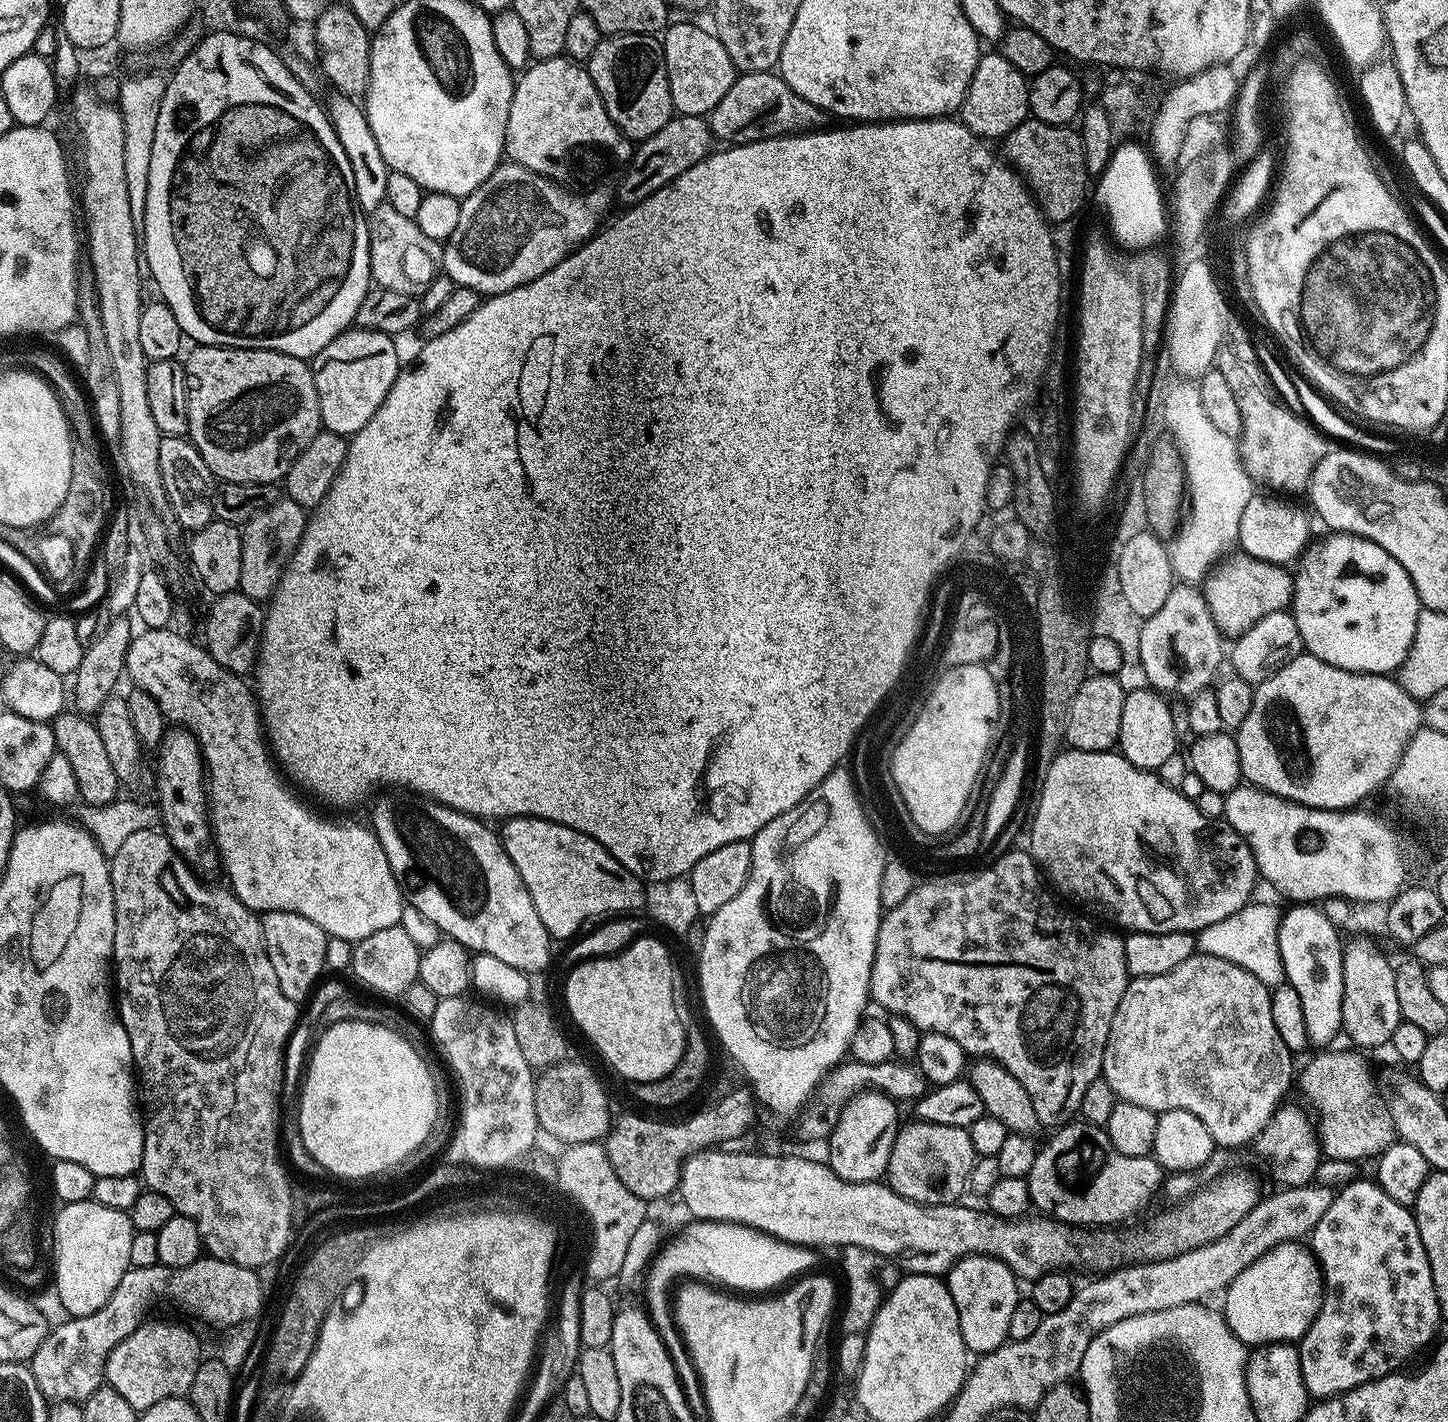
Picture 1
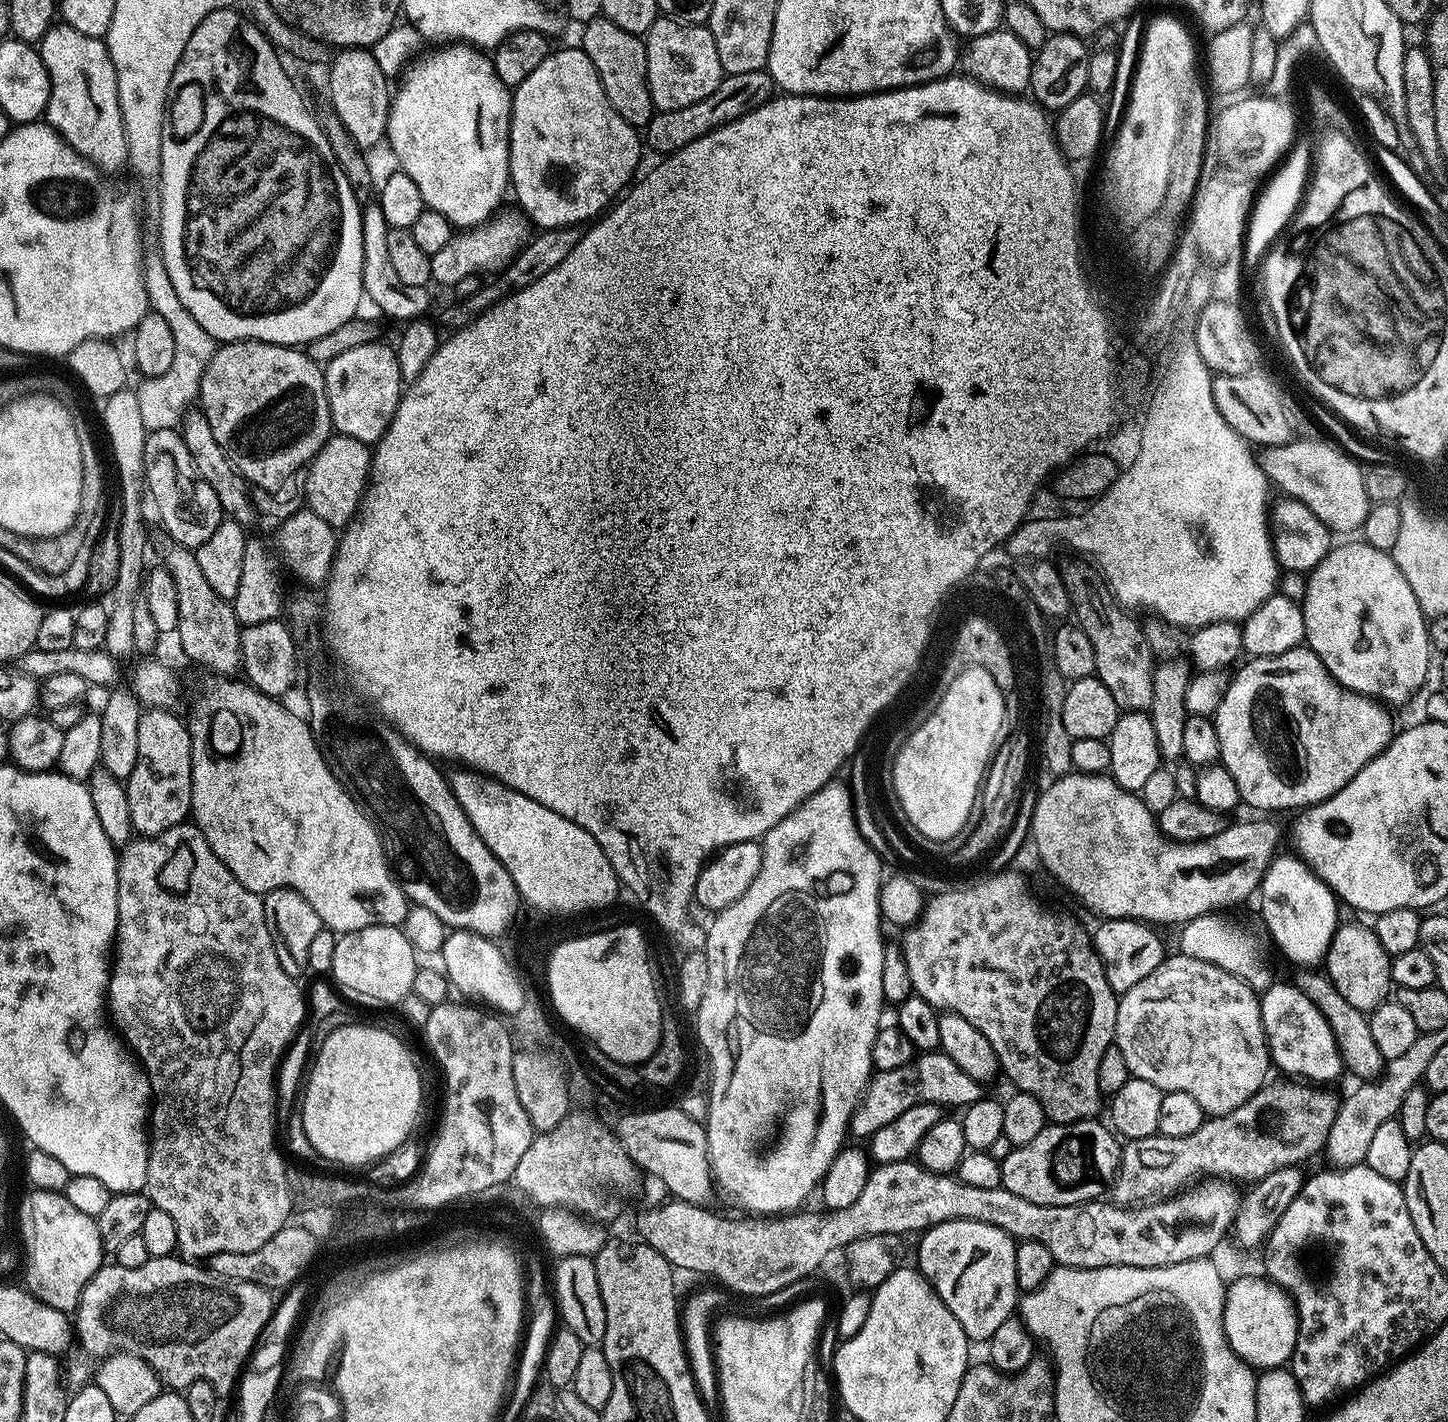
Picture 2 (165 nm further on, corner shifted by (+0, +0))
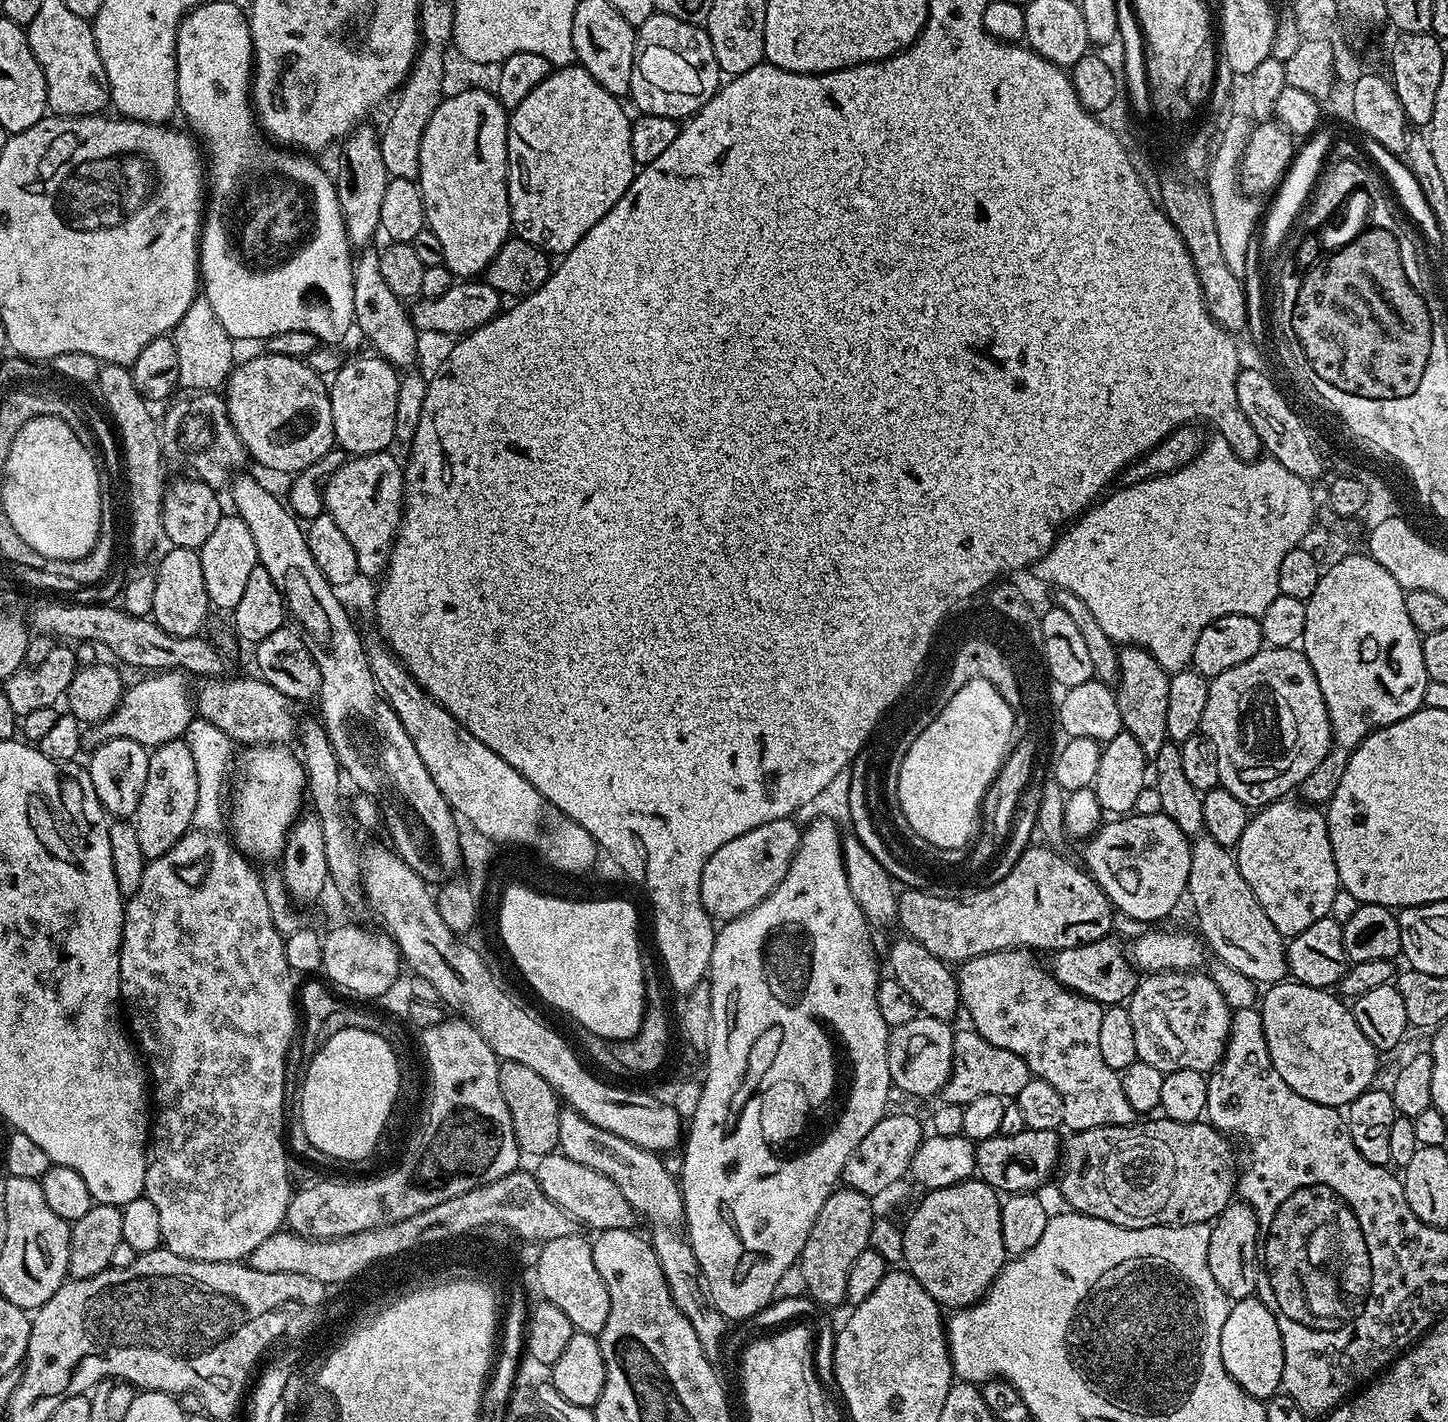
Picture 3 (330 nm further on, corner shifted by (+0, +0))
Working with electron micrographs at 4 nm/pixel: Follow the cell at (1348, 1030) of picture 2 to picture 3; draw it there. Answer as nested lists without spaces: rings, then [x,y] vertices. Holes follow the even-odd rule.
[[[1201,834],[1191,841],[1192,857],[1190,858],[1190,878],[1188,892],[1192,904],[1196,907],[1196,920],[1200,923],[1199,935],[1206,941],[1207,947],[1216,951],[1216,956],[1222,963],[1230,966],[1238,973],[1265,984],[1283,981],[1288,971],[1288,957],[1286,955],[1286,940],[1280,931],[1272,925],[1270,918],[1266,918],[1266,910],[1254,898],[1250,886],[1242,878],[1236,865],[1233,849],[1224,848],[1214,838]]]

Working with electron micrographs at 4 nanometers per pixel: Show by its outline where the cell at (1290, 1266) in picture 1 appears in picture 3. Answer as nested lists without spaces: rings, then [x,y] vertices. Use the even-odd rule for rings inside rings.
[[[1255,1295],[1235,1301],[1226,1314],[1226,1326],[1222,1326],[1222,1366],[1255,1400],[1265,1402],[1277,1395],[1282,1388],[1282,1334],[1274,1314]]]

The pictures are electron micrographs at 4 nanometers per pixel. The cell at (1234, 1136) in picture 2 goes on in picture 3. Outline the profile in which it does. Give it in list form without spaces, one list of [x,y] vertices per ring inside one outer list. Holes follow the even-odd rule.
[[[1159,1118],[1152,1120],[1149,1124],[1144,1124],[1141,1128],[1137,1126],[1125,1126],[1122,1124],[1111,1124],[1101,1128],[1091,1128],[1085,1132],[1072,1132],[1069,1140],[1065,1139],[1060,1153],[1060,1163],[1058,1165],[1058,1180],[1060,1176],[1060,1192],[1064,1195],[1064,1200],[1069,1209],[1073,1212],[1081,1212],[1084,1216],[1102,1218],[1114,1226],[1123,1228],[1149,1228],[1150,1226],[1166,1226],[1167,1224],[1208,1224],[1219,1216],[1228,1204],[1234,1200],[1236,1192],[1236,1181],[1238,1179],[1238,1156],[1232,1153],[1233,1141],[1225,1133],[1213,1128],[1207,1122],[1193,1122],[1183,1124],[1177,1120]]]

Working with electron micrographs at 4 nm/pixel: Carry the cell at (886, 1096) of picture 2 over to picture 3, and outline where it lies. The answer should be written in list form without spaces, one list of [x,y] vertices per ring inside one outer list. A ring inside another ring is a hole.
[[[974,1030],[967,1031],[953,1035],[952,1073],[942,1089],[943,1103],[963,1106],[974,1102],[974,1098],[982,1098],[982,1094],[1015,1098],[1026,1087],[1026,1082],[1034,1078],[1026,1062],[1022,1062],[1018,1054],[1010,1054],[1010,1050],[1002,1050],[1002,1046],[986,1042],[986,1038]]]

